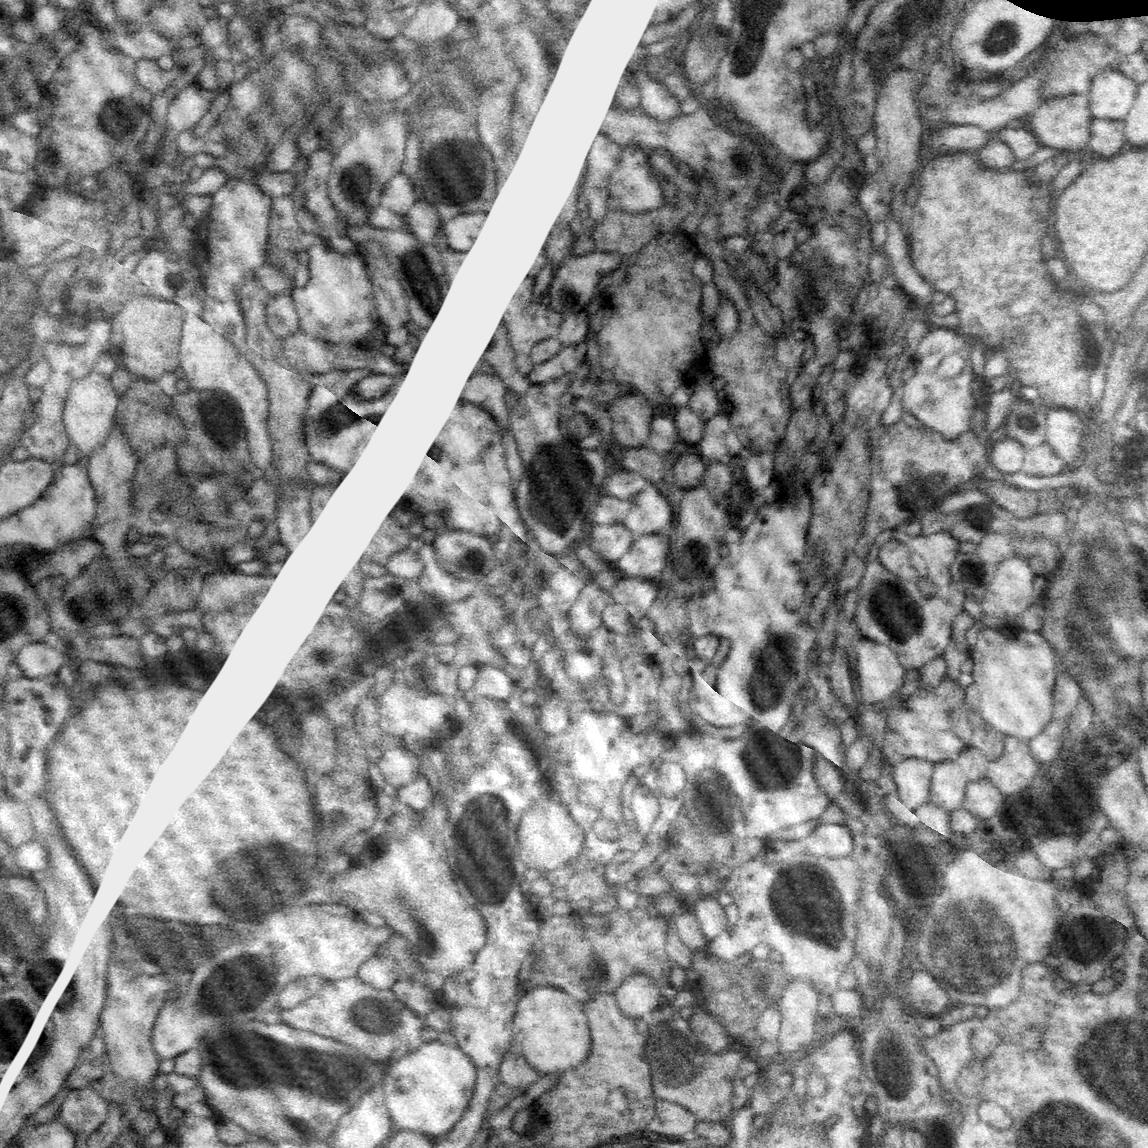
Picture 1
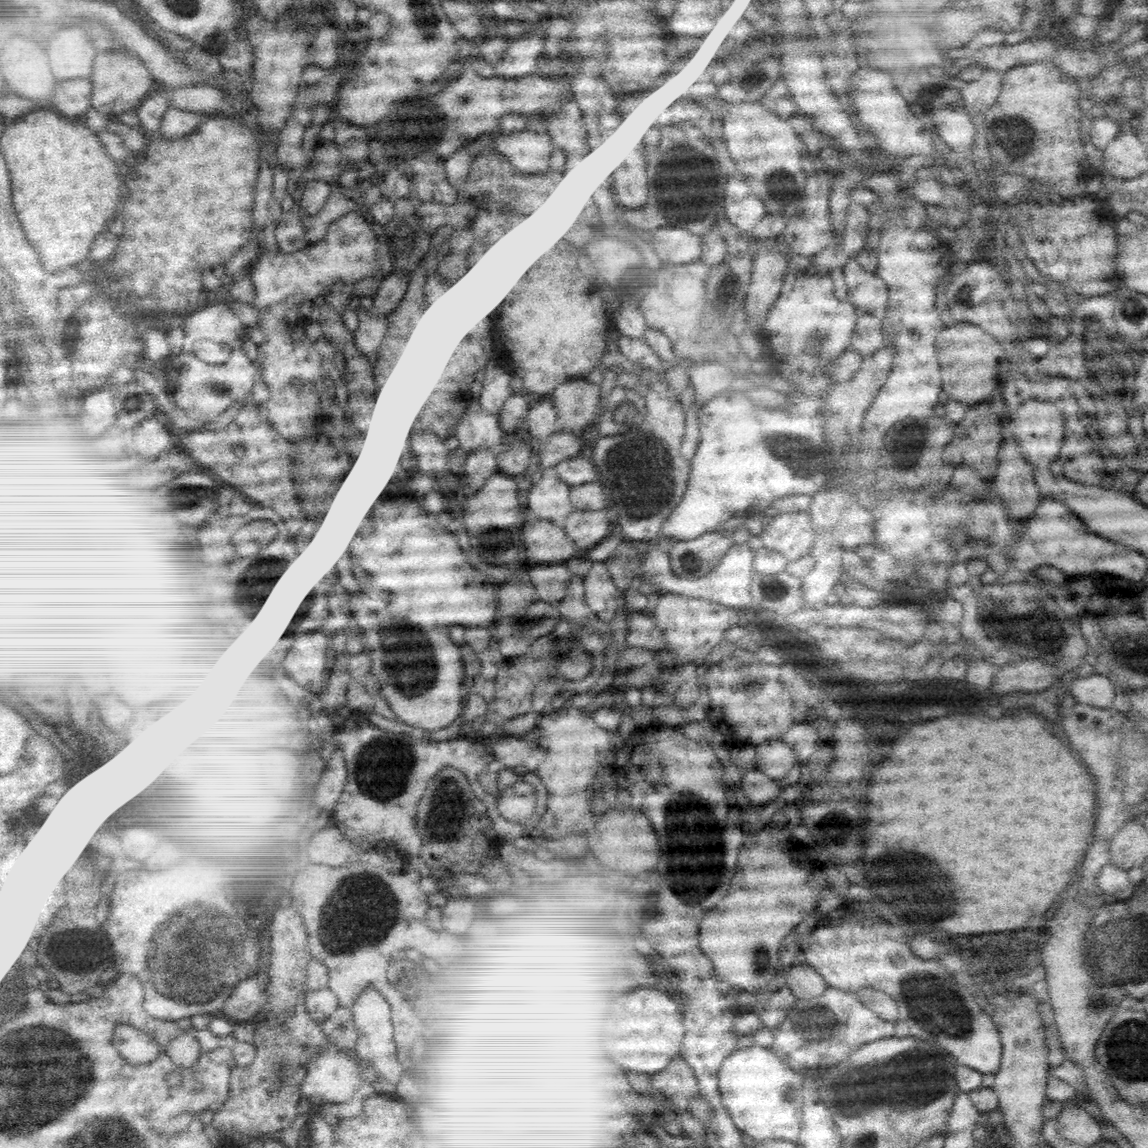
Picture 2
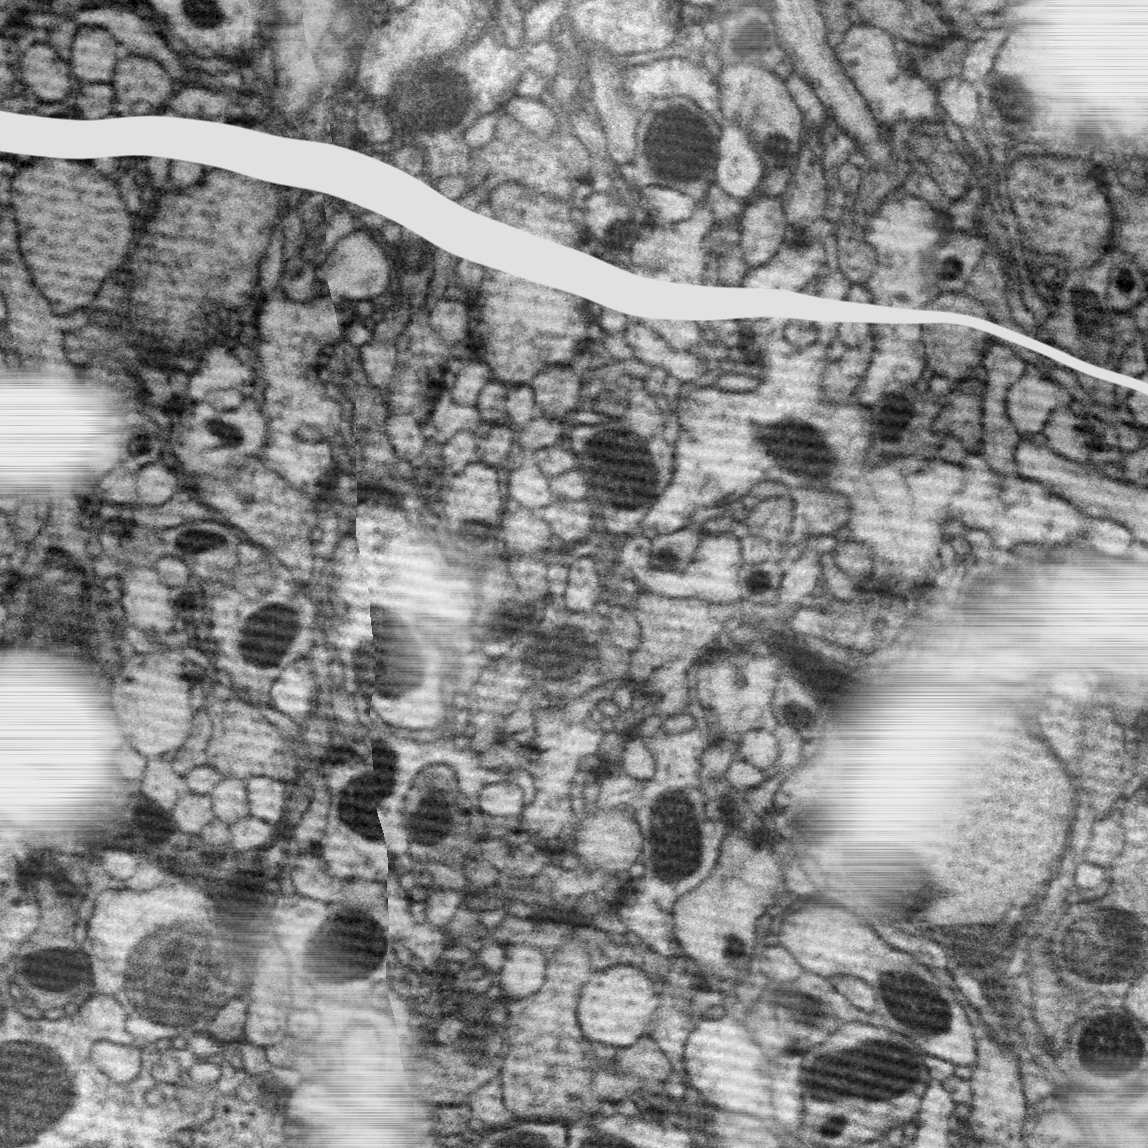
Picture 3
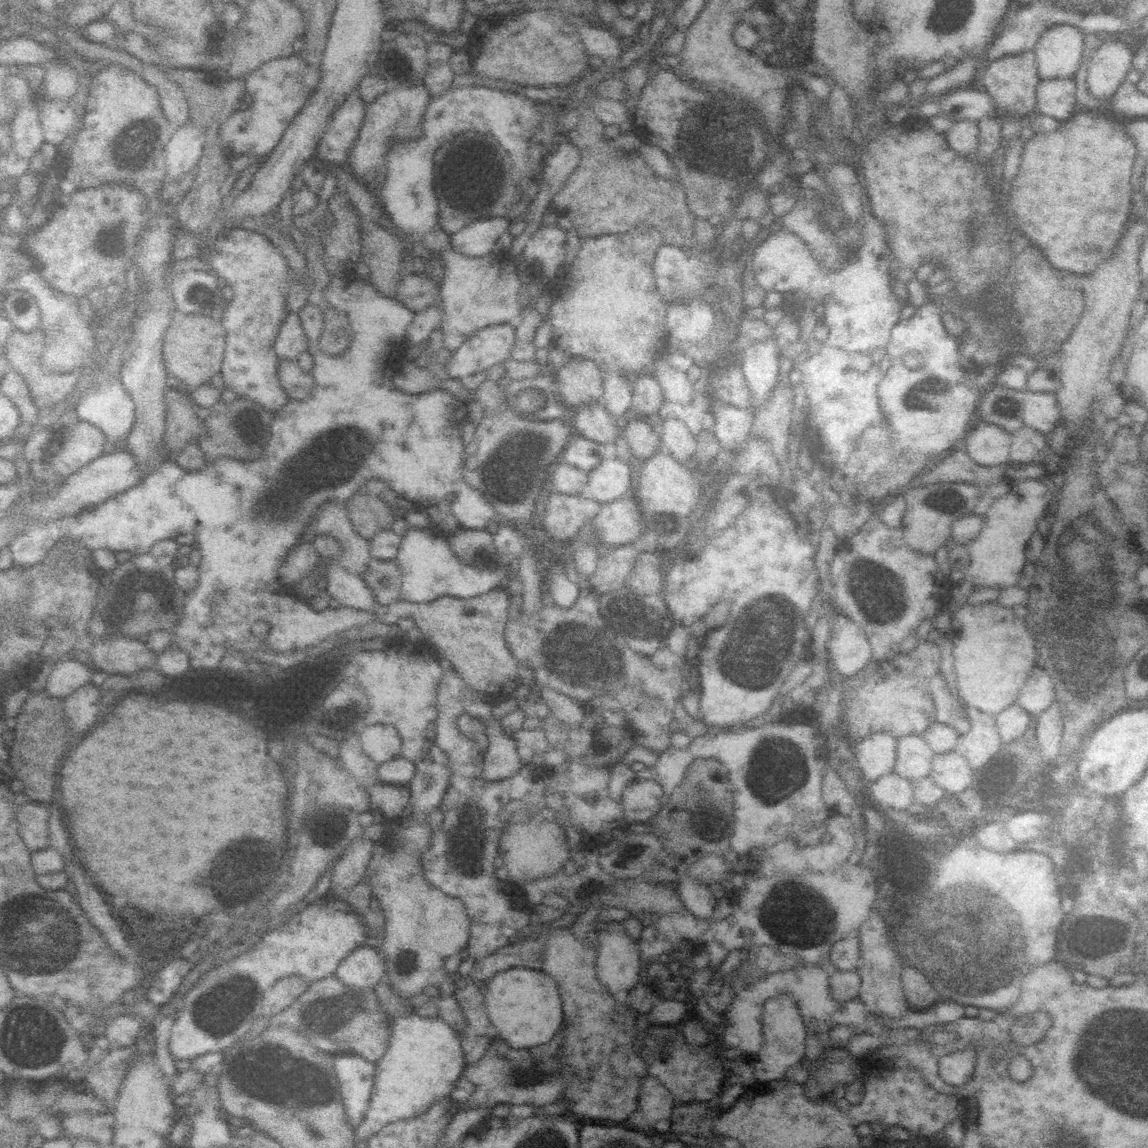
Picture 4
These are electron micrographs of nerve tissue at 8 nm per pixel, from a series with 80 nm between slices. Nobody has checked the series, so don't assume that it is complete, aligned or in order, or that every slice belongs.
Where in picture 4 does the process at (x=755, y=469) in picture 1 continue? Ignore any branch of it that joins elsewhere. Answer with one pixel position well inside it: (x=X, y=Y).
(x=731, y=425)

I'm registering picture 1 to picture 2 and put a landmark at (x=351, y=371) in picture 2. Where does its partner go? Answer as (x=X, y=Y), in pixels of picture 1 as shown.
(x=809, y=399)

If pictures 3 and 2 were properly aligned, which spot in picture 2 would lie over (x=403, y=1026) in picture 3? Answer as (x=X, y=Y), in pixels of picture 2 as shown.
(x=420, y=1034)

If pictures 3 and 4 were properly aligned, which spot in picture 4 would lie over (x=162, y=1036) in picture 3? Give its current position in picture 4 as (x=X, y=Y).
(x=983, y=1004)

